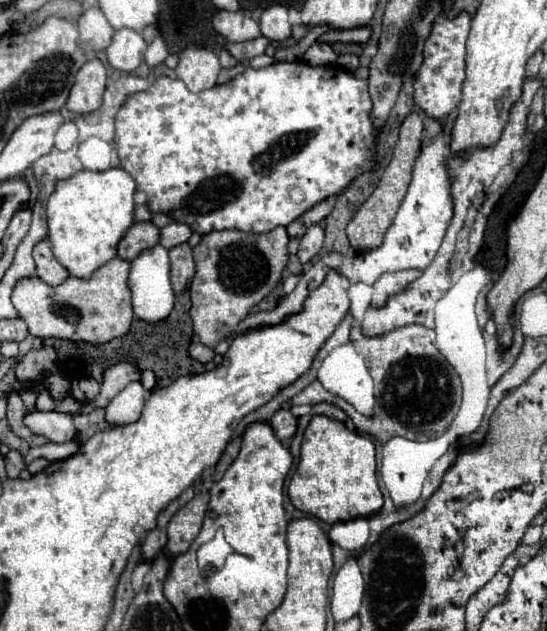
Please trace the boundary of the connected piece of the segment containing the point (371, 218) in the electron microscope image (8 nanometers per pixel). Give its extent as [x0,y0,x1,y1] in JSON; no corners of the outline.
[346,113,424,251]

